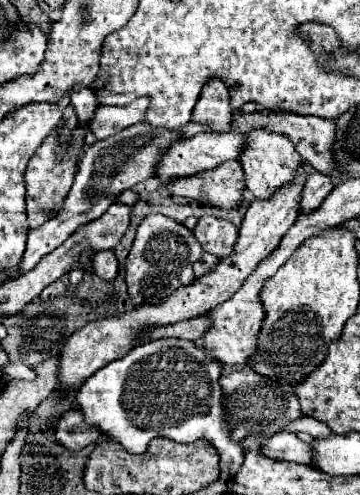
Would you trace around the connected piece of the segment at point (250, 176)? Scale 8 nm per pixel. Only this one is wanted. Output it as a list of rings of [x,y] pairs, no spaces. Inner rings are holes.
[[[252,130],[248,136],[248,148],[240,156],[240,164],[244,168],[246,188],[254,194],[254,198],[268,200],[278,188],[292,184],[298,168],[304,164],[302,156],[296,152],[292,140],[282,134],[266,132],[266,130]]]

